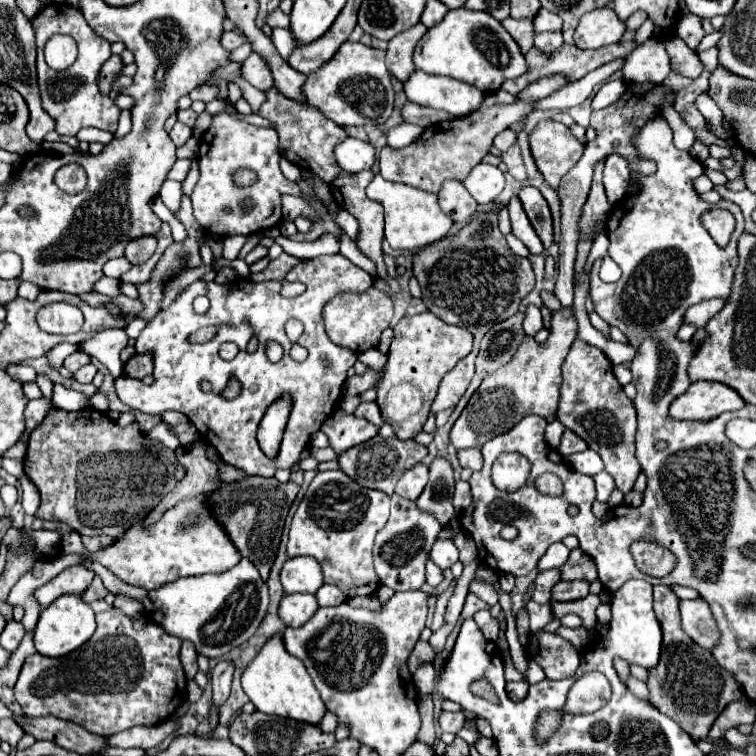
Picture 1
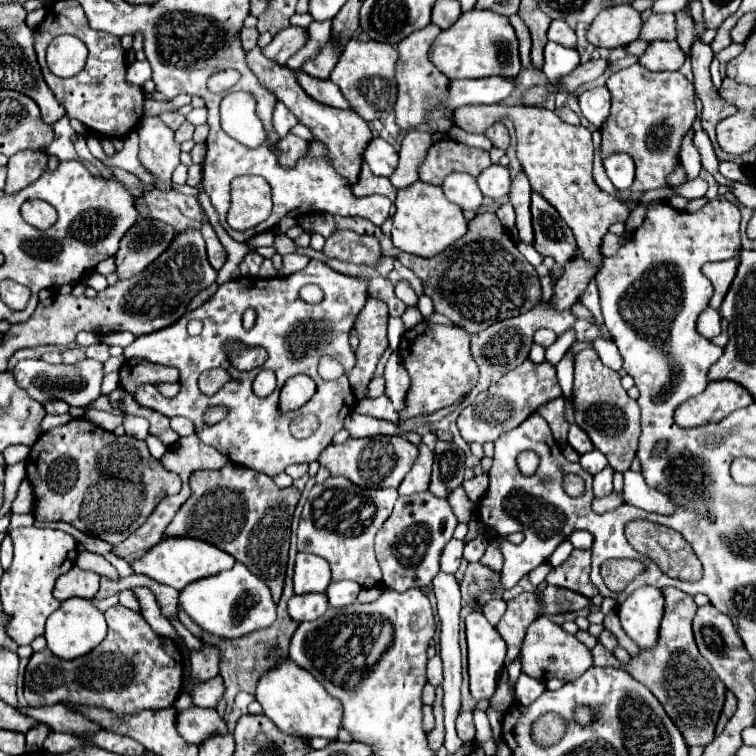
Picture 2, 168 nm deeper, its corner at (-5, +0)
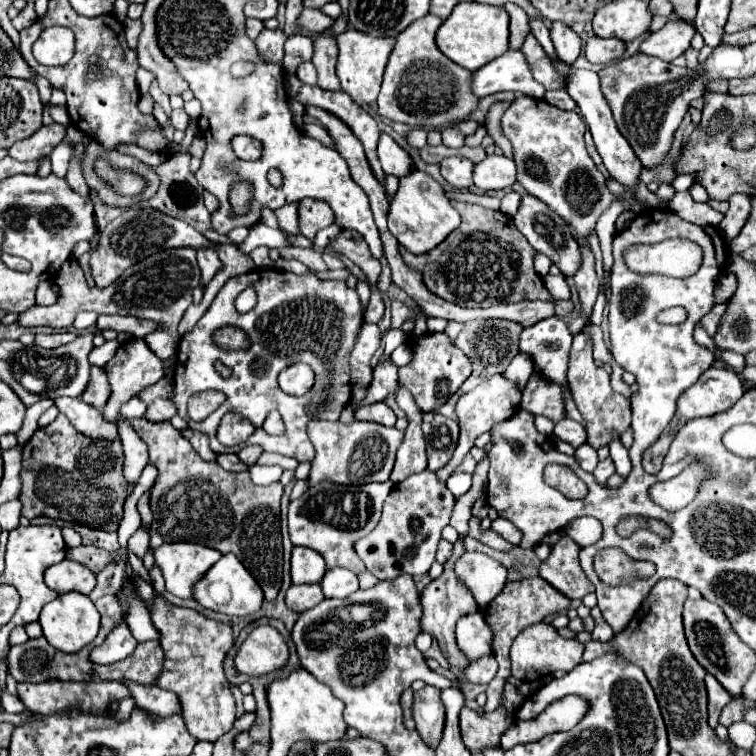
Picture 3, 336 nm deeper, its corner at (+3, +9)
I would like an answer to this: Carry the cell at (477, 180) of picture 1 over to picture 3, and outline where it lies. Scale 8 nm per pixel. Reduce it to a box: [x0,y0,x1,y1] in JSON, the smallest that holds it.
[473,156,515,190]

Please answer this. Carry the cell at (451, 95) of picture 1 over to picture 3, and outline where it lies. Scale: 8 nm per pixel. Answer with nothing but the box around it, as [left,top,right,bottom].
[471,50,545,98]

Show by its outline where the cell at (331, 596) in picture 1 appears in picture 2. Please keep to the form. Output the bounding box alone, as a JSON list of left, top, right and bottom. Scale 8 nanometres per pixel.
[327,581,361,607]

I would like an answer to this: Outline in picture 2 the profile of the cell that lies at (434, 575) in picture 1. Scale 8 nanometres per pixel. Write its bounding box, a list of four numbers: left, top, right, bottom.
[433,571,463,755]

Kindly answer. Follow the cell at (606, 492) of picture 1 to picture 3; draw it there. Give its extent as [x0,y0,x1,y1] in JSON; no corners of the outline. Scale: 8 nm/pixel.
[593,458,615,484]

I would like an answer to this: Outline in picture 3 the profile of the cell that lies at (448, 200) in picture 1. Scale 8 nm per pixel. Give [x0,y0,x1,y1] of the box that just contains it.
[441,158,473,190]

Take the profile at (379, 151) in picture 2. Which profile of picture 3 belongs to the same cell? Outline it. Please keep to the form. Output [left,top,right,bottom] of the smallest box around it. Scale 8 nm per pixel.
[377,134,415,176]

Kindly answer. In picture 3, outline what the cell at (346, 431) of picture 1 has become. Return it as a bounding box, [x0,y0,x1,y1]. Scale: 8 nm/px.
[355,402,395,426]

